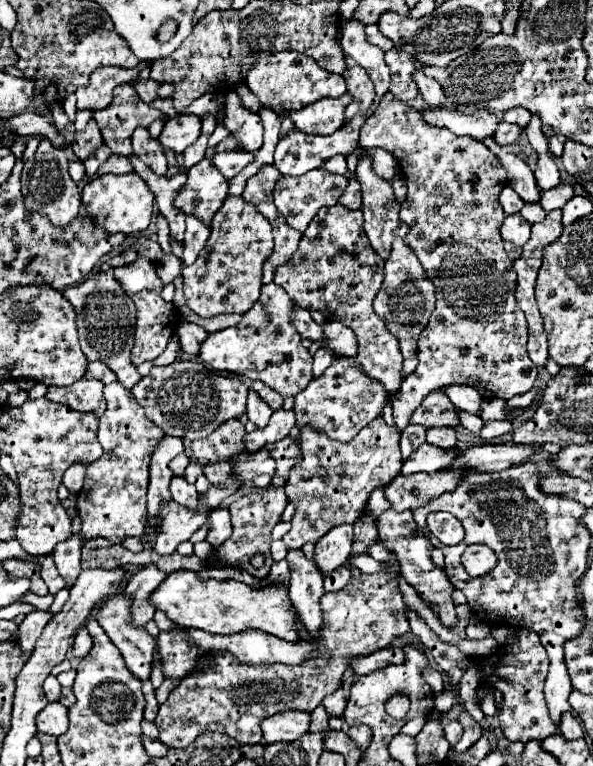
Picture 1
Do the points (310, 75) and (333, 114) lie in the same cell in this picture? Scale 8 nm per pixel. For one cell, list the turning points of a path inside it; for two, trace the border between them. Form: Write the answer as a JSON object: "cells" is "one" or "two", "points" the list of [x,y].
{"cells":"two","points":[[288,115],[291,111],[302,109],[323,97],[340,97],[347,92]]}

